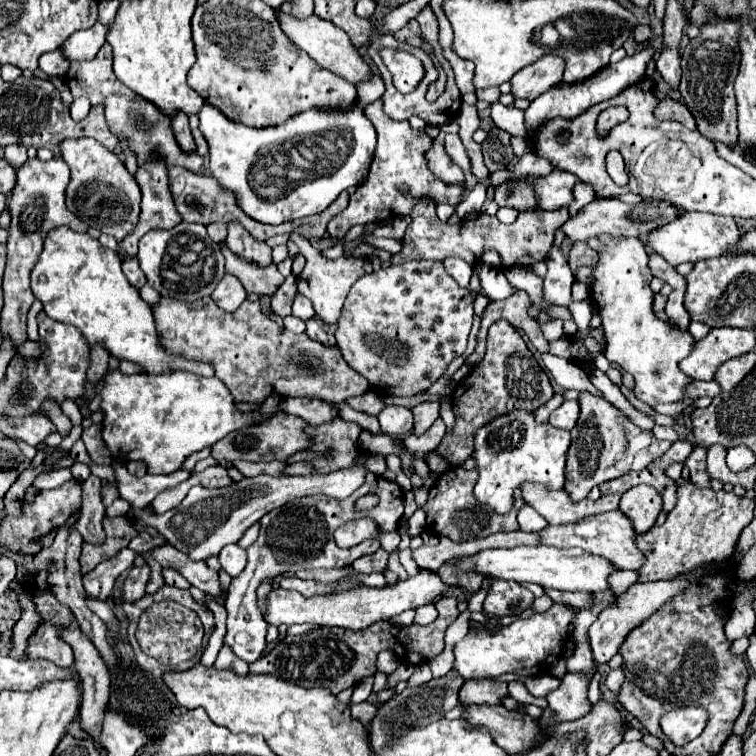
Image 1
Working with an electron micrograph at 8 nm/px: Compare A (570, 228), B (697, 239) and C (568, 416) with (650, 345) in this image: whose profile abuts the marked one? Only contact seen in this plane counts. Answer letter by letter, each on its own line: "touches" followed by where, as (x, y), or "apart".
A: touches (622, 237)
B: touches (646, 246)
C: apart

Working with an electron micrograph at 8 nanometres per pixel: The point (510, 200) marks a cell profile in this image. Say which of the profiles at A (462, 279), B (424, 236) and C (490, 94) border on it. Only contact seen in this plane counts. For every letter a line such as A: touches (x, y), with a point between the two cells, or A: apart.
A: apart
B: touches (531, 211)
C: apart

